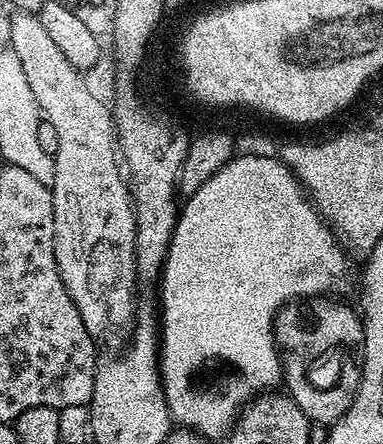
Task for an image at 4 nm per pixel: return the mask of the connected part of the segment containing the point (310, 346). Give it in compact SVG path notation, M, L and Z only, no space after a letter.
M308 298L303 302L285 304L276 315L274 331L277 345L282 353L282 380L285 385L288 383L287 395L291 396L292 400L302 410L302 414L306 414L313 425L331 426L338 423L346 414L346 410L350 410L350 406L356 401L356 392L360 388L360 374L362 371L361 365L357 361L356 364L352 360L342 361L340 377L329 388L319 388L318 385L311 384L308 381L308 367L319 362L320 348L352 348L355 344L357 347L361 343L362 320L355 311L353 312L344 304L331 304L328 298Z

